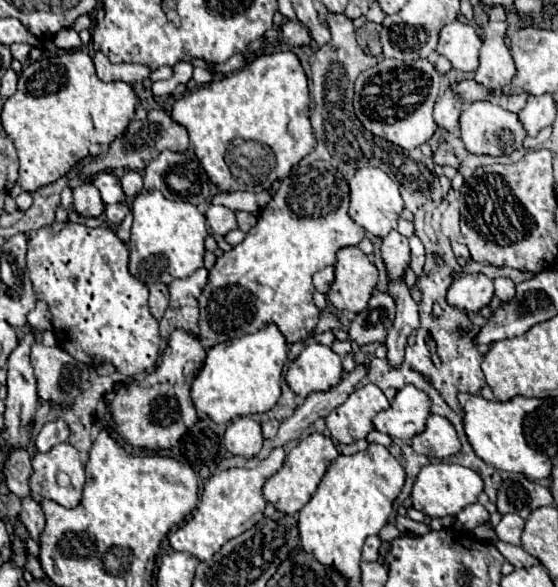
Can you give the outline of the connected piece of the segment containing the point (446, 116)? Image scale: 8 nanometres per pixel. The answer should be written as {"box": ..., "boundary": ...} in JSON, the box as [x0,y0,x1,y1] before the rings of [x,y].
{"box":[434,89,462,133],"boundary":[[[446,89],[434,105],[434,121],[440,129],[454,133],[458,129],[458,117],[462,113],[462,101],[454,101],[450,97],[450,89]]]}

